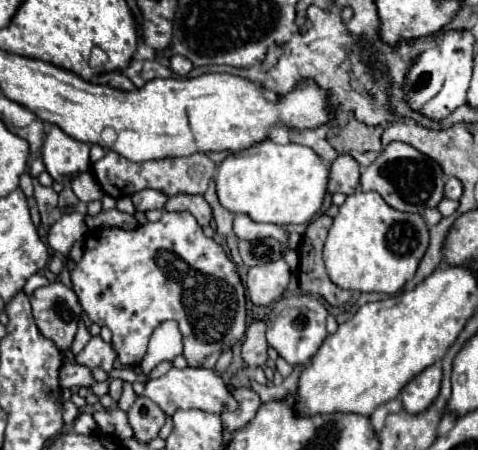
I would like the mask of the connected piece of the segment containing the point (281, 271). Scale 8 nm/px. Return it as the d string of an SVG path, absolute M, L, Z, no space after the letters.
M282 257L272 263L248 269L246 285L254 305L270 305L272 301L280 299L288 283L290 283L290 269Z

